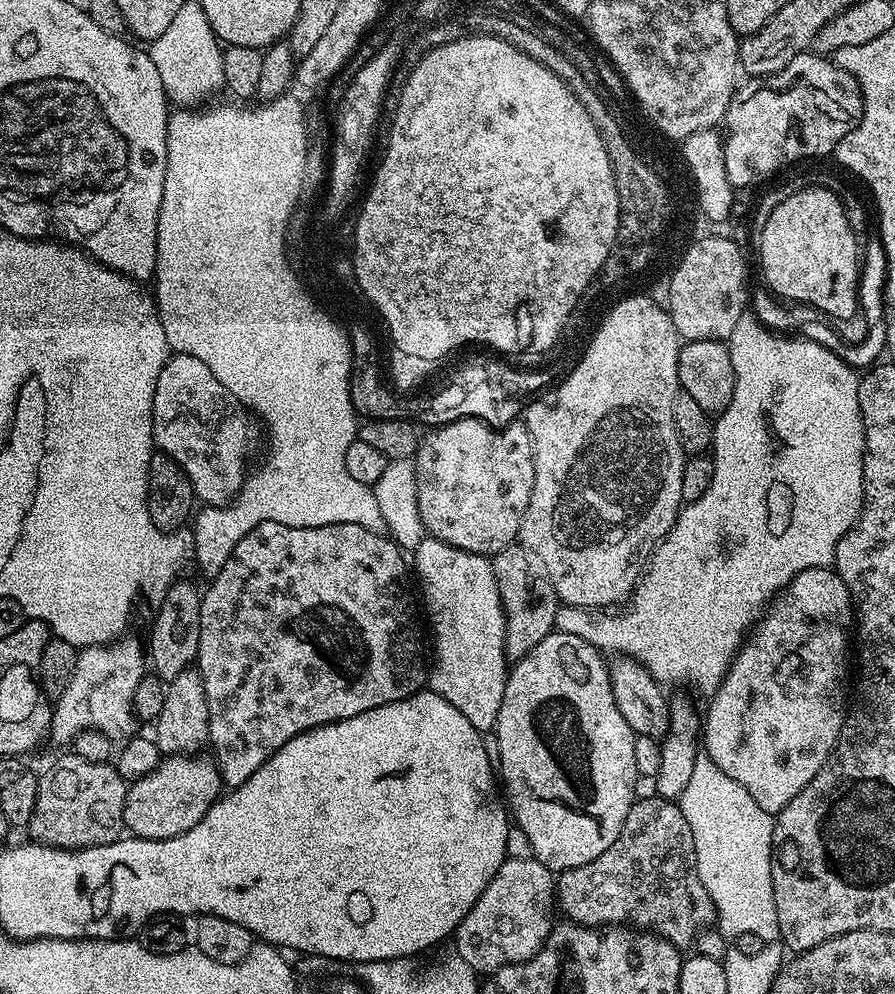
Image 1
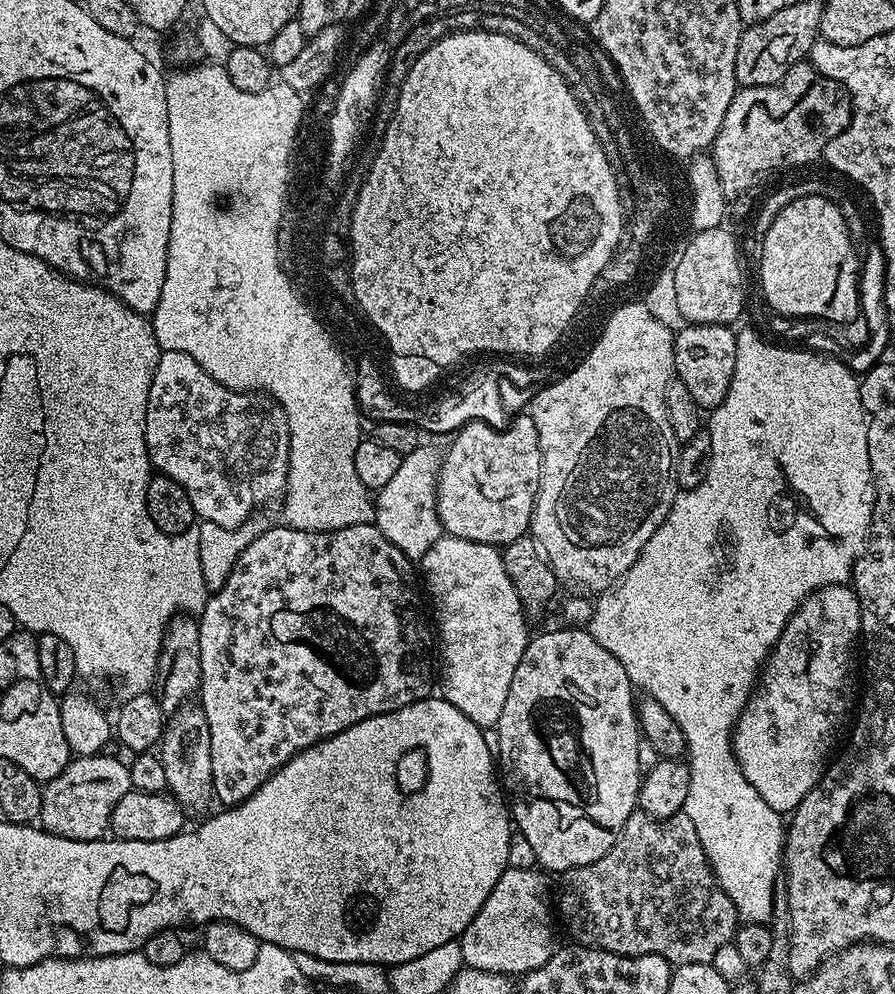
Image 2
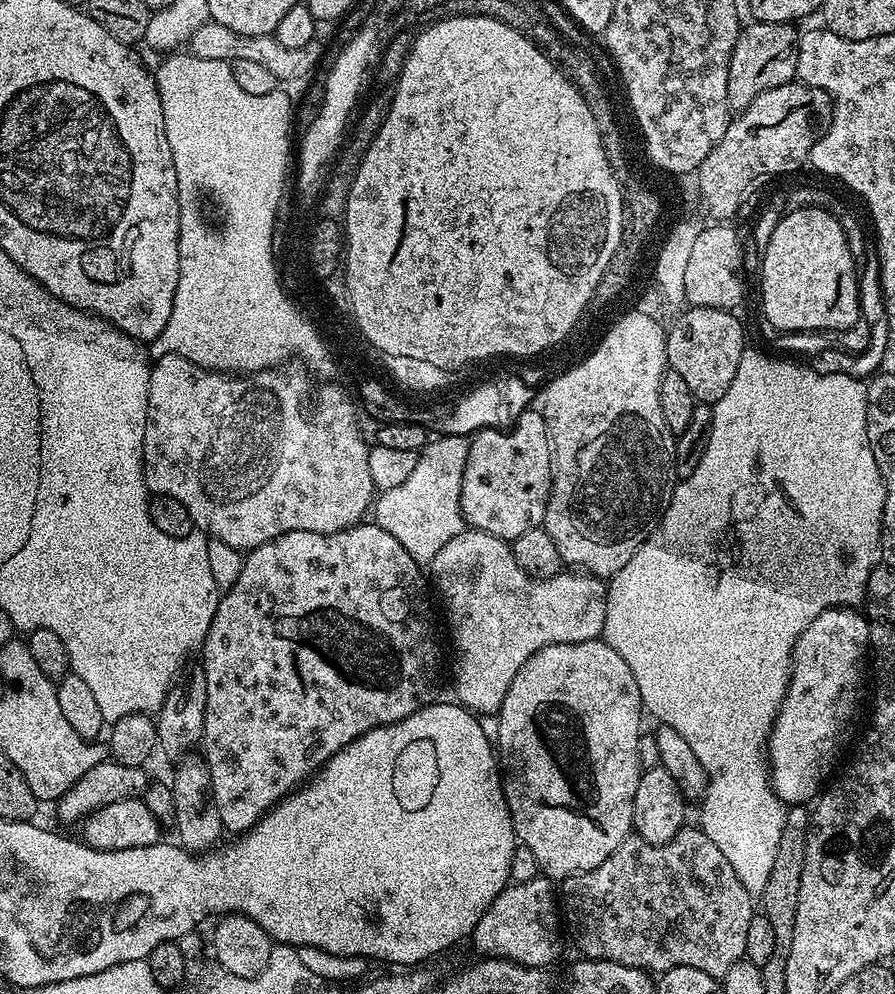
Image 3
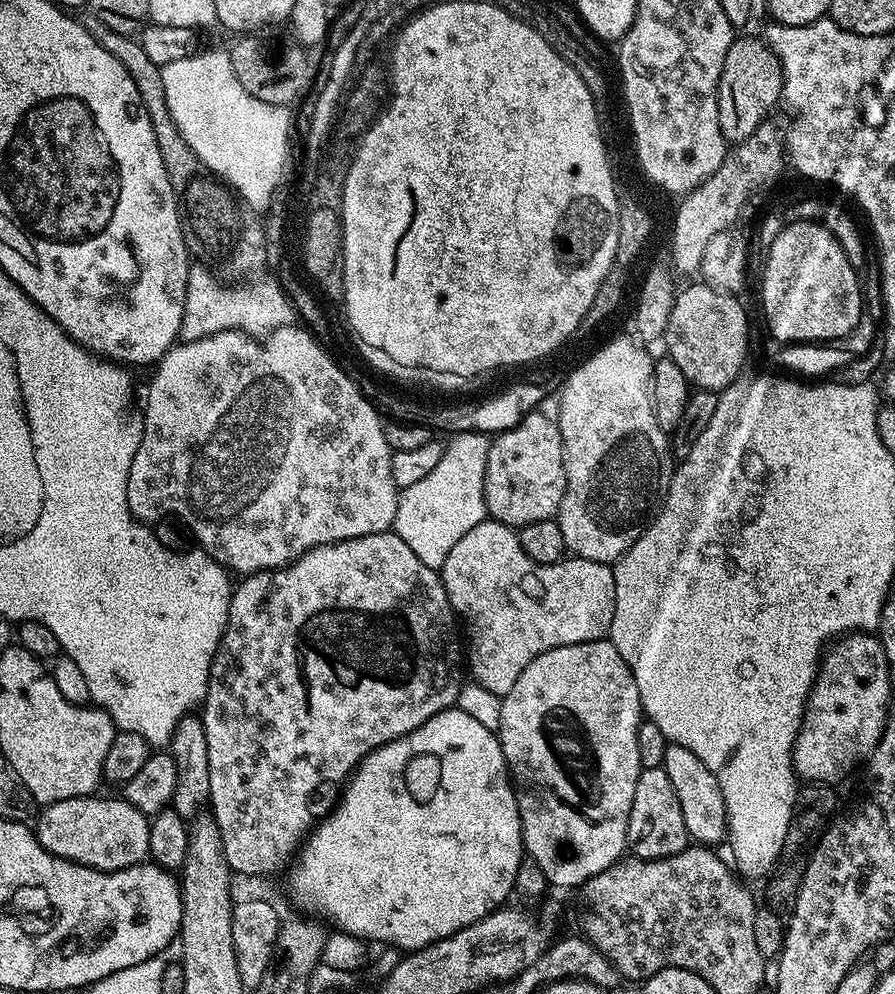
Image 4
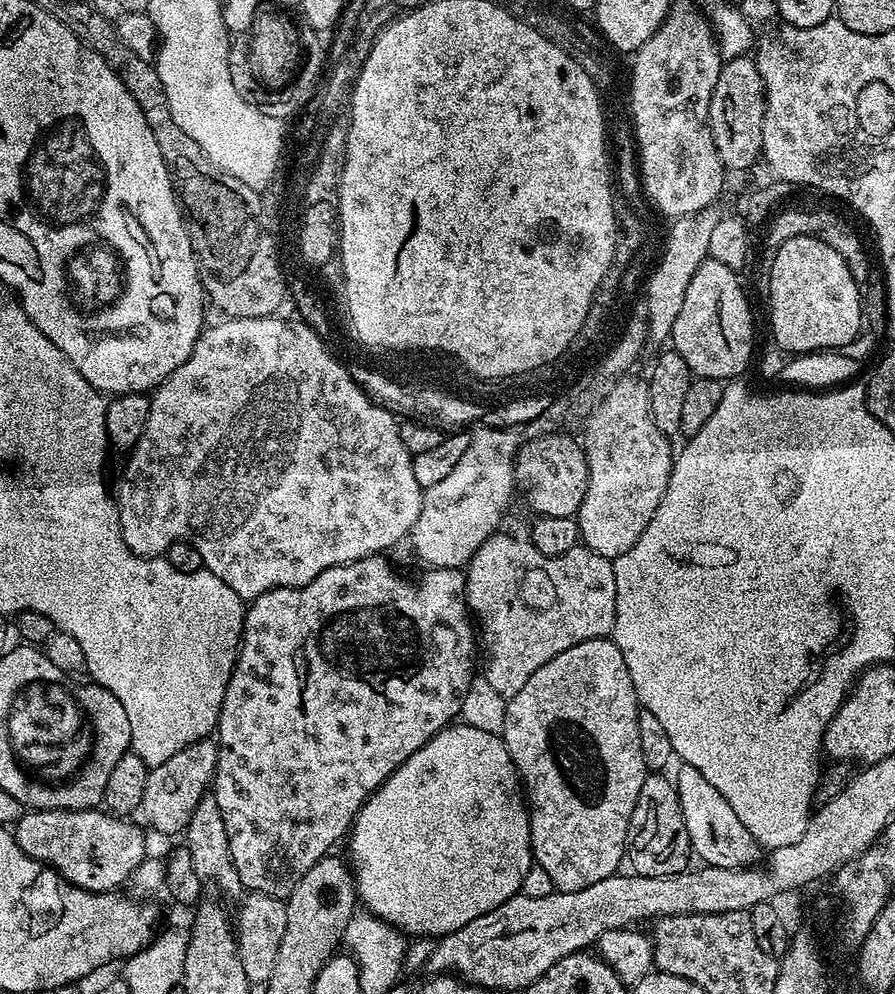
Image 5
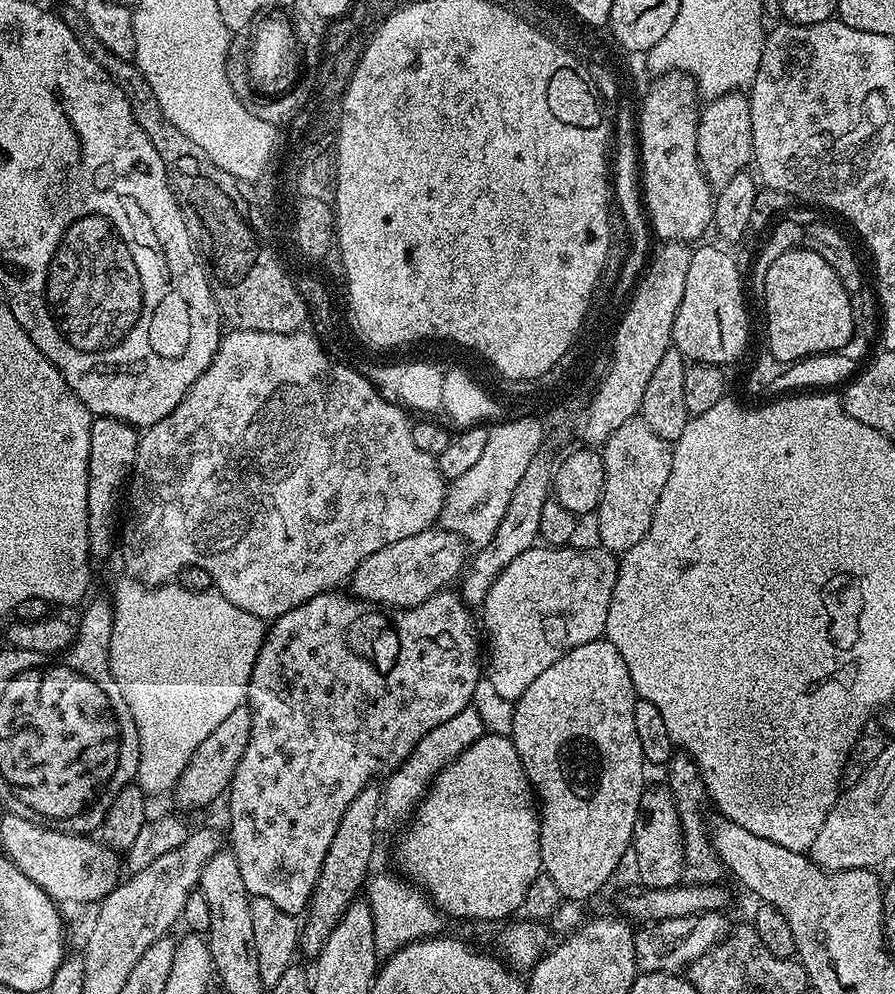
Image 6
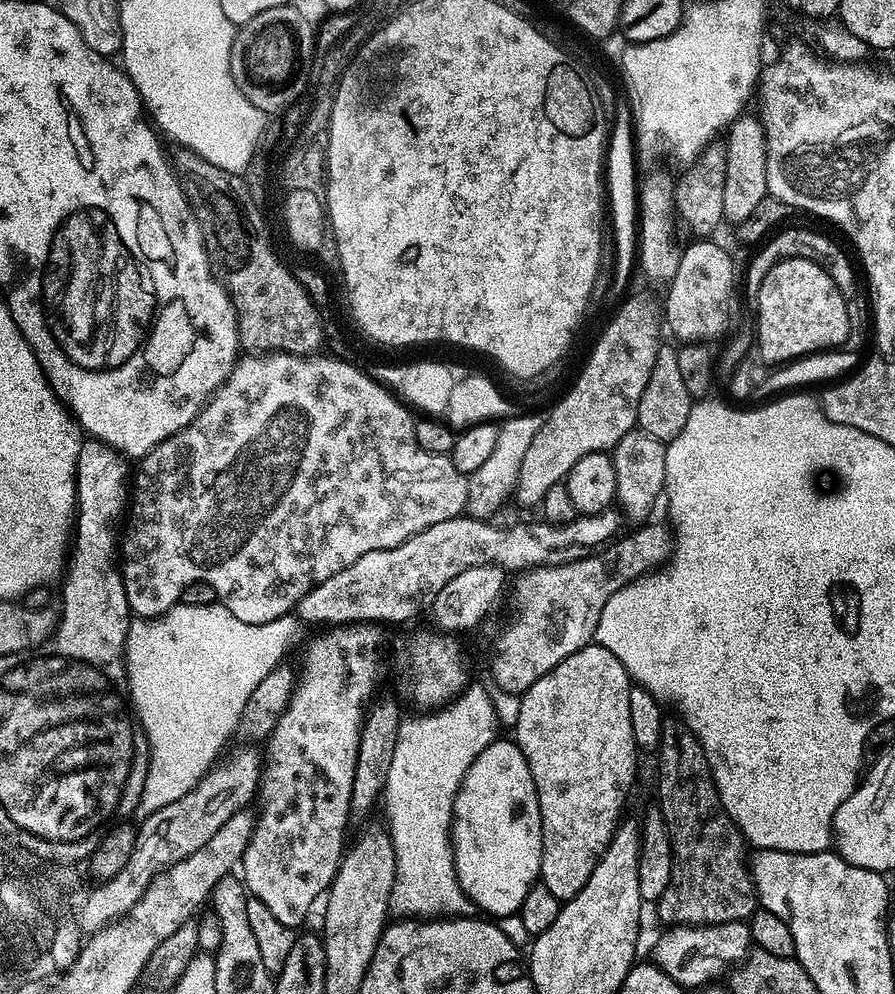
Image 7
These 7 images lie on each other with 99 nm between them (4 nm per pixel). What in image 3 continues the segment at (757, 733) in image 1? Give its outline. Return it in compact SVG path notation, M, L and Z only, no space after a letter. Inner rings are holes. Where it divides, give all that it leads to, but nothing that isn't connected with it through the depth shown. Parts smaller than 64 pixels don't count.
M855 607L822 610L812 624L802 630L792 651L788 695L772 724L766 745L766 767L772 788L785 806L807 805L821 791L825 783L824 775L836 760L836 739L843 734L844 723L855 714L860 704L860 687L864 684L864 655L870 652L870 633L867 615L863 611L856 611L860 610Z

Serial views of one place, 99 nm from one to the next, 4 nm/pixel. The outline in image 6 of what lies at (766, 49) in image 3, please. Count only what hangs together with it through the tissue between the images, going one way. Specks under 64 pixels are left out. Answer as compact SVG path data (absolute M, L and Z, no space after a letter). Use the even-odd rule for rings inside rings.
M743 91L727 92L713 96L700 109L700 121L696 127L700 169L713 189L719 190L734 178L734 174L745 171L753 163L752 127L748 96Z

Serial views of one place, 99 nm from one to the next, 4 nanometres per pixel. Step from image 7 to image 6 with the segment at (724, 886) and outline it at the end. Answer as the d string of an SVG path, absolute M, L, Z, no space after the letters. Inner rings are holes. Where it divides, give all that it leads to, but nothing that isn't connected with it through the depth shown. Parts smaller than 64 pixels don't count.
M680 750L668 761L666 771L668 771L666 787L672 793L674 806L678 810L678 818L682 826L682 838L684 839L683 879L689 884L714 884L723 881L726 869L712 848L712 840L708 836L706 827L706 816L704 820L704 803L707 805L710 800L708 787L704 784L696 761L687 752Z

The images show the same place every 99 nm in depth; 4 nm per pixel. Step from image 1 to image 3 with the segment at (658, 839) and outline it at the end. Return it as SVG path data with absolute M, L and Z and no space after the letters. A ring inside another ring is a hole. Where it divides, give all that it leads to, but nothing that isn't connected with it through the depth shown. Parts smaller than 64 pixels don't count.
M699 826L680 828L674 834L674 838L665 844L651 844L643 840L641 836L628 835L620 843L618 850L614 850L614 854L610 854L610 858L606 858L606 862L602 862L602 866L594 866L594 870L580 872L576 876L565 876L563 880L559 881L558 904L562 909L563 923L565 925L568 923L568 932L572 935L573 942L584 951L581 953L587 959L618 962L622 966L642 968L652 974L663 974L678 966L690 966L694 970L702 970L717 978L724 977L726 970L730 970L730 966L734 966L734 962L744 956L746 929L750 927L750 918L754 914L753 895L742 886L742 882L738 882L738 874L734 874L734 868L730 866L730 862L726 862L722 850L718 850L718 846L714 846L714 842L710 842L710 838L706 838L706 834Z

